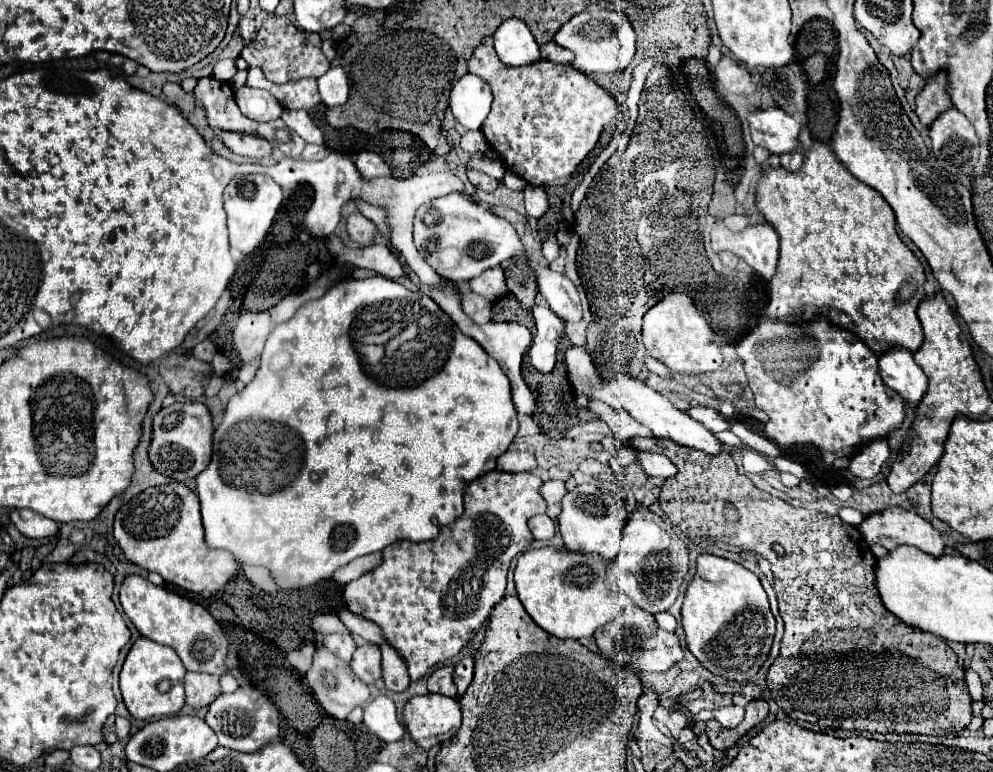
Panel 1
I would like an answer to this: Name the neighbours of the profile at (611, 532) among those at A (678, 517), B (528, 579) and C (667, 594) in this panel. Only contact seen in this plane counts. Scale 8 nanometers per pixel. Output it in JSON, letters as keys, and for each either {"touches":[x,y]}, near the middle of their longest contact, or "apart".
{"A":"apart","B":{"touches":[586,552]},"C":{"touches":[622,539]}}

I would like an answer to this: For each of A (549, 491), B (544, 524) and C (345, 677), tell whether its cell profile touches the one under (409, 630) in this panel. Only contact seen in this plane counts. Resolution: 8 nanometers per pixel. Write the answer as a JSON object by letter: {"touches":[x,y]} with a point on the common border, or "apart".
{"A":{"touches":[543,497]},"B":{"touches":[530,529]},"C":"apart"}

